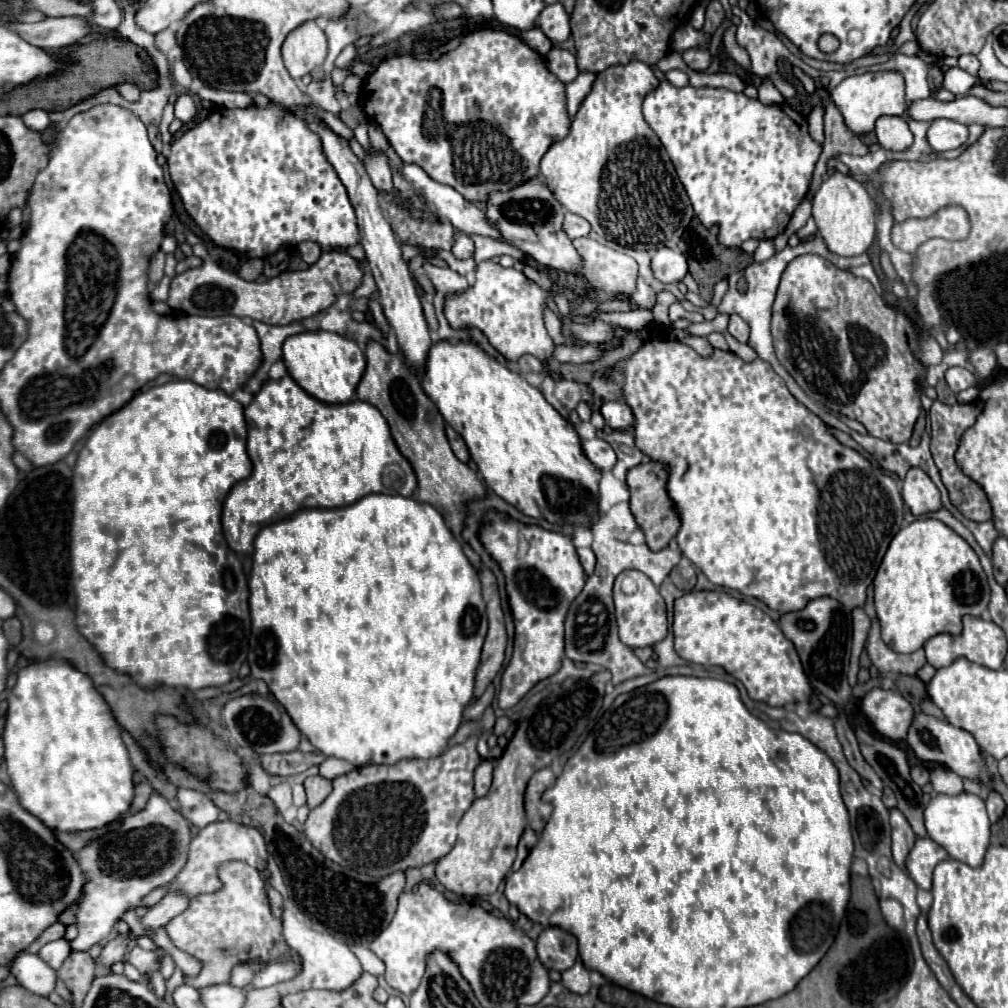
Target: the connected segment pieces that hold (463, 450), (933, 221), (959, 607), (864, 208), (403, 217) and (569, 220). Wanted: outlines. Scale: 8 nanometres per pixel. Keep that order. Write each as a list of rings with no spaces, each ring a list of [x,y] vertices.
[[[446,426],[446,436],[448,436],[448,440],[450,440],[450,446],[452,446],[452,450],[454,450],[456,458],[458,458],[460,462],[468,462],[468,460],[470,460],[468,448],[466,448],[464,440],[454,432],[454,428],[452,428],[452,426]]]
[[[950,206],[946,210],[938,210],[938,214],[932,214],[930,218],[910,218],[902,224],[894,224],[892,242],[896,248],[912,254],[920,244],[930,238],[964,240],[968,232],[968,214],[958,206]]]
[[[934,518],[914,520],[890,542],[874,578],[874,602],[882,640],[894,652],[916,652],[936,634],[962,634],[962,616],[982,616],[988,610],[990,586],[976,552]]]
[[[834,172],[828,180],[822,182],[822,186],[812,198],[812,218],[816,220],[816,226],[828,250],[838,256],[860,256],[874,242],[876,234],[874,202],[868,190],[848,174]]]
[[[394,206],[388,208],[388,214],[392,218],[392,230],[404,244],[416,244],[426,248],[440,248],[450,250],[454,244],[454,228],[450,222],[414,222],[410,214],[402,214],[402,210],[394,210]]]
[[[568,212],[568,214],[564,216],[562,230],[566,232],[566,236],[568,236],[570,240],[574,240],[574,238],[580,238],[580,236],[588,236],[590,224],[588,224],[584,218],[580,218],[580,216]]]

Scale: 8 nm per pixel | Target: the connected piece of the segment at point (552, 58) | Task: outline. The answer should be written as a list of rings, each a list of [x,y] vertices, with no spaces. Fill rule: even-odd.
[[[554,46],[548,54],[546,54],[546,68],[564,84],[572,82],[578,76],[578,64],[576,64],[576,56],[570,54],[568,50]]]

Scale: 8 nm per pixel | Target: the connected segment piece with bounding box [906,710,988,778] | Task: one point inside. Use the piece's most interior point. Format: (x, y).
(933, 740)

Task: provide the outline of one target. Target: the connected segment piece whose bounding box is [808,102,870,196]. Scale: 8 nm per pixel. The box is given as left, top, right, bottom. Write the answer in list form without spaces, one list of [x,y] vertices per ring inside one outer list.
[[[828,102],[826,104],[826,114],[824,114],[824,134],[826,134],[826,142],[820,154],[820,160],[816,162],[816,170],[814,170],[814,178],[812,178],[812,188],[810,188],[810,196],[816,192],[818,184],[822,182],[820,176],[826,174],[826,162],[832,156],[838,154],[856,154],[856,156],[864,156],[868,154],[868,146],[856,136],[852,134],[842,120],[842,114],[838,112],[838,108]]]

